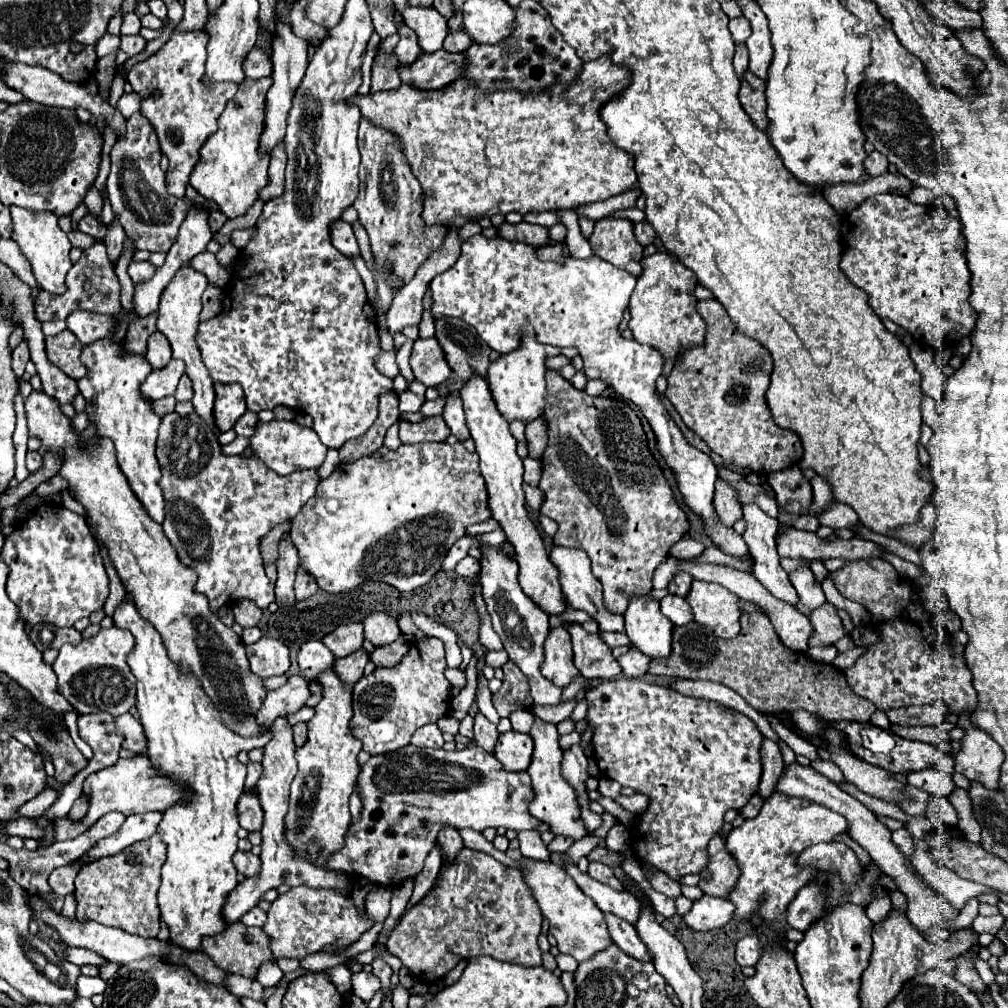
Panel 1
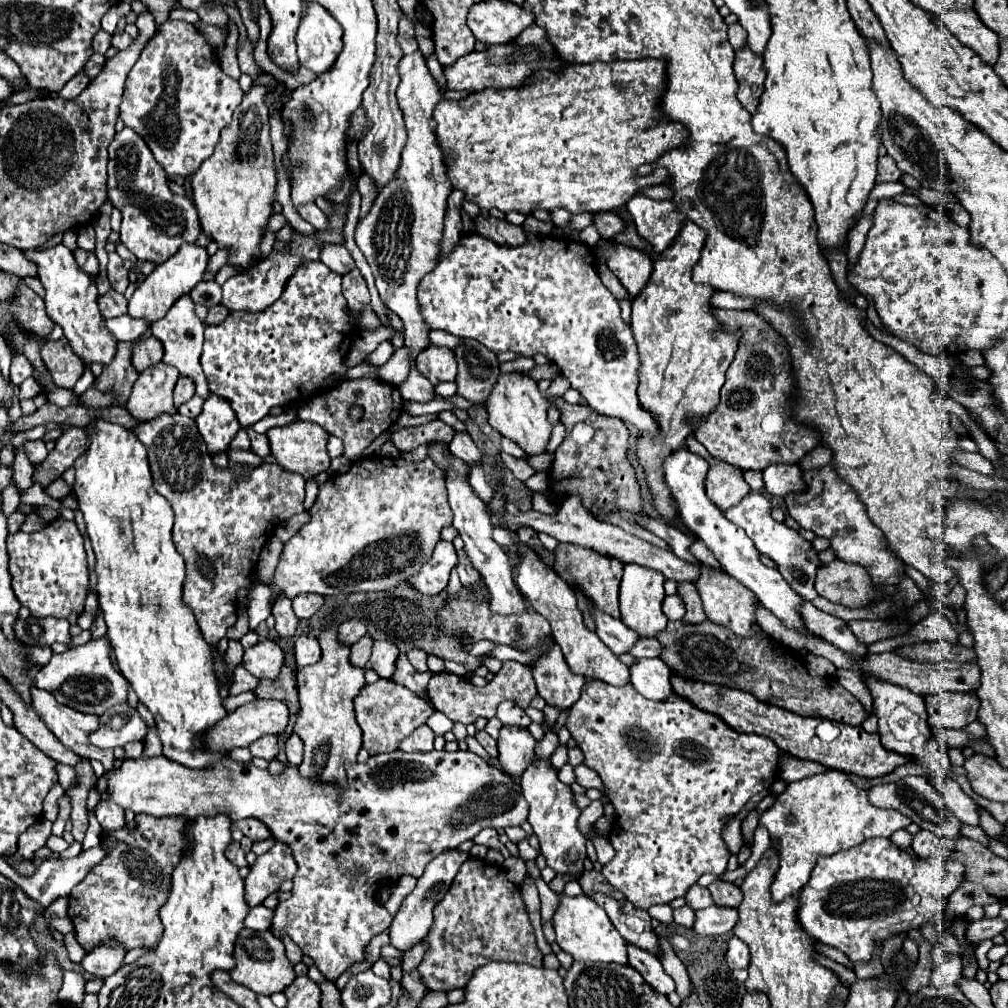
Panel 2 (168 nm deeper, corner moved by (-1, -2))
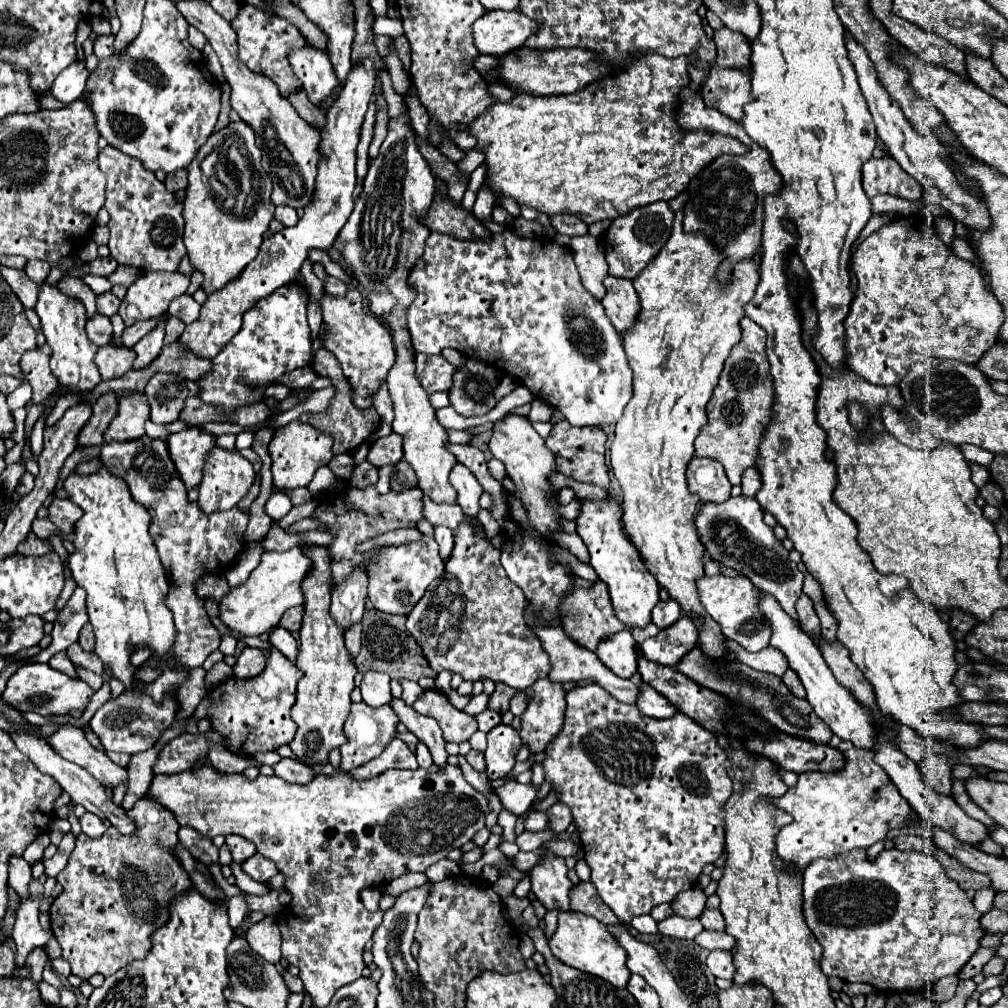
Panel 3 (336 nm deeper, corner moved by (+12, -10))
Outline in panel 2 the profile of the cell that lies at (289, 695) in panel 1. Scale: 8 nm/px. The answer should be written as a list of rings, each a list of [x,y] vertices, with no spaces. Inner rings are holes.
[[[255,700],[249,702],[245,706],[239,706],[237,710],[229,712],[225,718],[221,718],[221,722],[217,722],[217,726],[213,726],[213,730],[209,730],[209,734],[205,734],[205,746],[209,746],[209,750],[233,750],[237,746],[249,746],[253,740],[265,736],[265,734],[283,734],[289,722],[289,712],[287,706],[279,700]]]

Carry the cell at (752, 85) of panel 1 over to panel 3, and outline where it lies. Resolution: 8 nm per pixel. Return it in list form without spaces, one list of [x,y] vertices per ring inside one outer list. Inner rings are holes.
[[[722,28],[714,34],[714,42],[718,50],[718,66],[750,70],[750,42],[742,34]]]

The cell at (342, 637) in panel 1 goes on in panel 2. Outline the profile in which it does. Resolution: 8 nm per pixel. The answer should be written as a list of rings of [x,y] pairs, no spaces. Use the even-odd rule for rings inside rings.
[[[345,620],[341,626],[339,626],[339,640],[345,642],[345,644],[353,644],[357,642],[363,634],[365,634],[365,624],[361,620]]]

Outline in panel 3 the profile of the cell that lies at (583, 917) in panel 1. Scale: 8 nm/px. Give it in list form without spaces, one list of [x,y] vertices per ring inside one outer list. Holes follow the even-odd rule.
[[[572,910],[560,912],[558,928],[556,928],[554,936],[550,938],[550,950],[560,962],[564,962],[572,968],[578,968],[582,972],[594,974],[598,978],[604,978],[614,986],[626,986],[626,982],[630,978],[630,970],[626,968],[624,950],[620,948],[618,942],[614,942],[612,934],[608,934],[606,926],[588,914],[572,912]]]

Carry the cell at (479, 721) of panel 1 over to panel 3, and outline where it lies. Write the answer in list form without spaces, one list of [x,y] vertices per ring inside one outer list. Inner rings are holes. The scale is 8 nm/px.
[[[470,750],[470,752],[466,754],[466,760],[470,762],[470,766],[472,766],[474,770],[478,770],[478,772],[484,772],[484,770],[486,770],[484,754],[482,754],[482,752],[478,752],[478,750]]]

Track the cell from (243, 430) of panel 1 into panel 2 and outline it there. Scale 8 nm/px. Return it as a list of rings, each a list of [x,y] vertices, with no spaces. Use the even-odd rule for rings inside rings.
[[[247,428],[247,434],[251,438],[251,450],[257,456],[267,456],[269,454],[269,438],[265,434],[257,434],[251,428]]]

